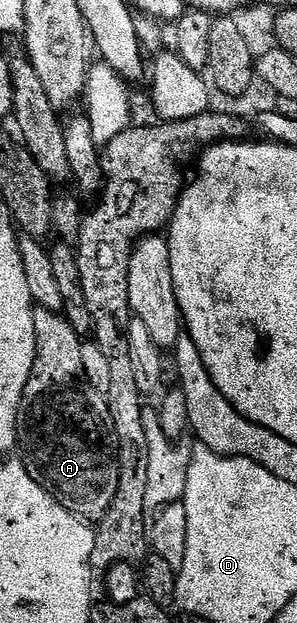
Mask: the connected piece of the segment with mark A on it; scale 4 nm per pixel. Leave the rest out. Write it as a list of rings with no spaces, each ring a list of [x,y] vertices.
[[[37,307],[32,313],[34,326],[36,327],[36,364],[32,367],[32,373],[28,376],[28,384],[24,388],[24,396],[20,399],[20,415],[18,417],[18,444],[22,449],[22,459],[28,466],[28,471],[32,477],[39,482],[55,500],[66,510],[70,510],[75,516],[79,516],[85,522],[97,522],[105,518],[111,510],[111,504],[118,494],[120,478],[120,454],[118,451],[118,439],[113,423],[112,409],[107,395],[104,396],[92,385],[92,380],[88,377],[89,365],[84,361],[84,344],[80,336],[76,333],[76,328],[59,311],[52,311],[44,307]]]

